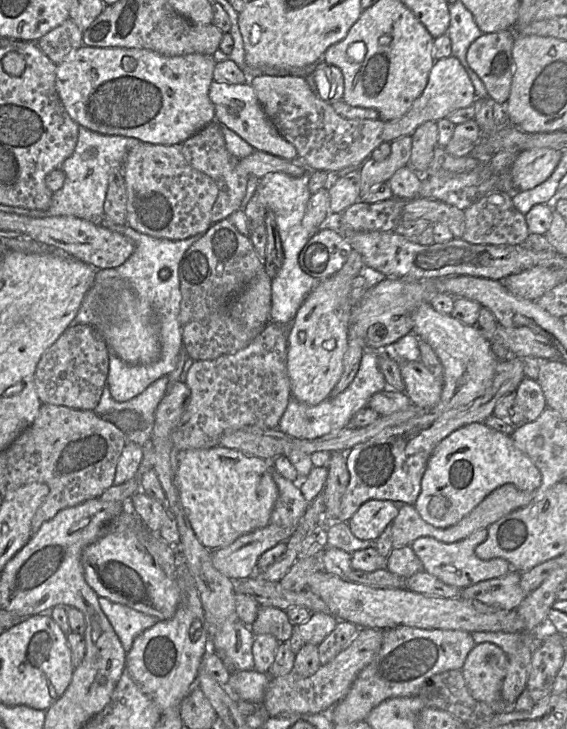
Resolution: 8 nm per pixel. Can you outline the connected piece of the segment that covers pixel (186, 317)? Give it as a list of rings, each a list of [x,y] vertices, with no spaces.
[[[227,218],[211,224],[204,235],[185,252],[179,265],[182,296],[179,321],[183,346],[190,359],[214,360],[223,355],[234,354],[247,347],[259,335],[261,329],[246,328],[234,312],[232,304],[262,269],[264,262],[257,255],[250,238],[241,234]]]

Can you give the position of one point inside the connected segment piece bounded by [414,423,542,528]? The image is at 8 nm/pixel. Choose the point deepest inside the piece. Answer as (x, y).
(473, 461)

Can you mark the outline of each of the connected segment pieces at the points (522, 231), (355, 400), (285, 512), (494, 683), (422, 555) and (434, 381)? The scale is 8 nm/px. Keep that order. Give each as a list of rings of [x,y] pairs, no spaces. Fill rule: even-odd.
[[[494,191],[464,210],[465,228],[461,239],[481,245],[517,245],[530,235],[526,217],[513,204],[512,193]]]
[[[366,349],[355,378],[344,391],[335,397],[328,397],[317,405],[308,405],[291,397],[278,429],[291,437],[312,440],[330,433],[338,433],[346,428],[352,416],[360,409],[367,407],[372,395],[389,388],[378,367],[378,358],[377,351]]]
[[[272,466],[272,477],[278,488],[270,521],[282,527],[297,526],[310,503],[304,498],[299,482],[286,479]]]
[[[493,643],[476,644],[463,667],[463,678],[471,696],[488,704],[495,713],[513,711],[500,696],[508,664],[507,654]]]
[[[488,528],[480,529],[466,539],[454,543],[444,543],[432,537],[420,537],[411,544],[411,548],[422,562],[423,571],[447,585],[464,589],[481,581],[503,577],[512,570],[510,563],[504,558],[482,560],[477,557],[475,549],[487,537]]]
[[[400,361],[405,393],[413,405],[422,410],[433,409],[443,392],[443,379],[434,376],[420,361]]]

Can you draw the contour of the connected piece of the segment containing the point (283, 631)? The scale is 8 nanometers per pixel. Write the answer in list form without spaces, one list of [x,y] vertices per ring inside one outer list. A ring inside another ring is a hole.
[[[271,606],[259,607],[257,618],[250,628],[255,636],[271,634],[280,643],[287,642],[295,629],[290,623],[286,611]]]

